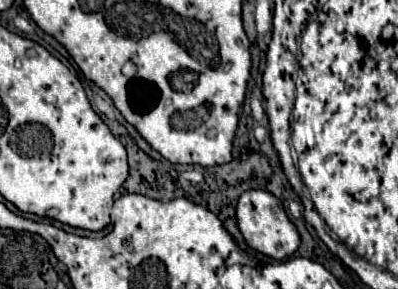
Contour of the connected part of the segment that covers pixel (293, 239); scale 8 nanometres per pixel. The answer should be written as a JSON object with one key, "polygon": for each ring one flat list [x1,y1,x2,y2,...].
{"polygon":[[250,189,250,191,242,193,238,199,238,205,236,205,236,223,238,223,238,229,240,229,246,245,272,259,278,259,278,261,288,259,300,245,300,235,298,235,296,227,290,223,282,203,268,191]]}

